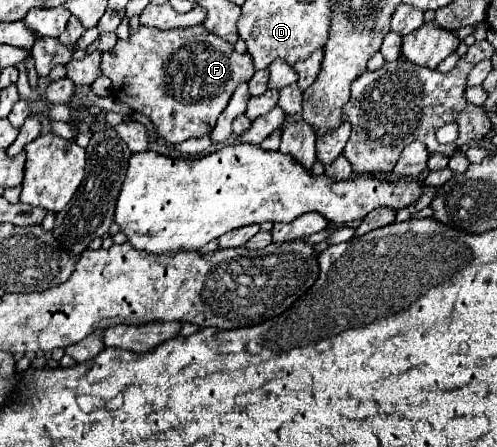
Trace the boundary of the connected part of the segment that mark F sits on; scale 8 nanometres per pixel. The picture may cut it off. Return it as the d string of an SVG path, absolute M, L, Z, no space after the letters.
M140 25L138 31L130 33L128 41L118 41L112 51L102 53L102 73L112 81L112 97L116 101L122 101L138 113L150 117L158 129L158 135L166 141L182 143L192 137L210 135L218 115L228 105L238 83L254 75L254 65L248 53L236 53L234 45L206 31L202 25L170 31L148 29Z

